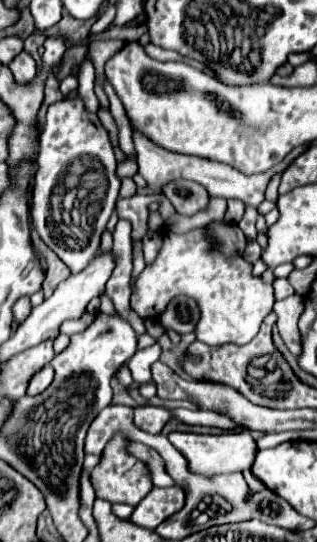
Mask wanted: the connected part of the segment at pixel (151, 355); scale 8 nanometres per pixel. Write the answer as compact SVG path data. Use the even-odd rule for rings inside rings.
M152 344L148 348L142 348L142 350L136 350L136 354L128 360L128 368L132 372L133 381L136 383L146 383L152 378L151 365L152 362L156 362L162 354L162 348L160 344Z

